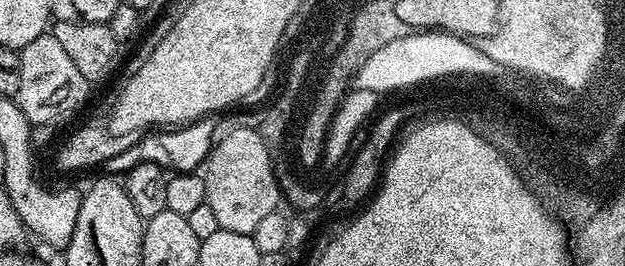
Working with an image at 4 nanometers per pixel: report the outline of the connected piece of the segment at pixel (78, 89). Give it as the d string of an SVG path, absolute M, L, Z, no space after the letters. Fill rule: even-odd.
M50 32L33 39L33 43L18 50L18 54L21 59L21 87L17 100L32 126L47 125L86 103L89 86L85 75L77 71L67 52L58 45L57 39L51 37Z

